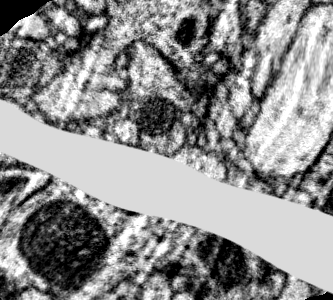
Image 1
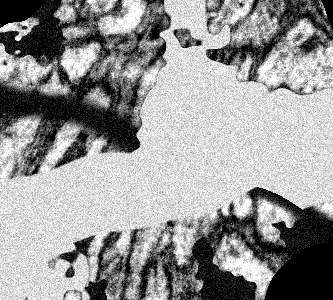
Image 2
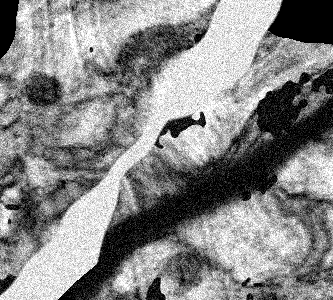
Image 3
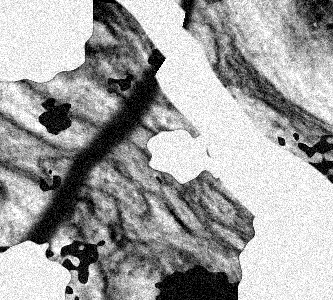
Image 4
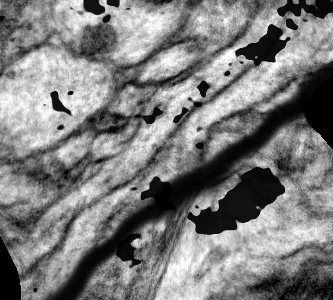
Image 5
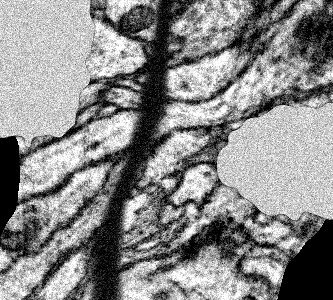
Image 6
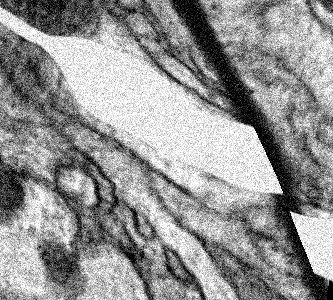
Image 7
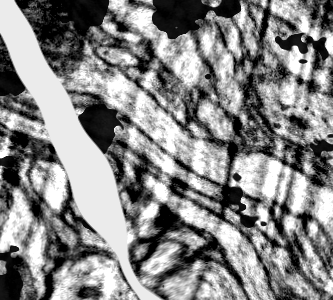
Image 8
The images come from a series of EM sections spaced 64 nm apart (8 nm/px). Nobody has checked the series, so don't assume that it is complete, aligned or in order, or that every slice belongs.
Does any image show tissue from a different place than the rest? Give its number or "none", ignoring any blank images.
1

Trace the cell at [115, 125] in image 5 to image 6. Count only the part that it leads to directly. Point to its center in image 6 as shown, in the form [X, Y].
[128, 83]

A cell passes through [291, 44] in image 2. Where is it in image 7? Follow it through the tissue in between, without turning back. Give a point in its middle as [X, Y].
[29, 238]

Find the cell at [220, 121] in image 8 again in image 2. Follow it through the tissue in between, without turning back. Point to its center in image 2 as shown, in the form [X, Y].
[76, 63]

